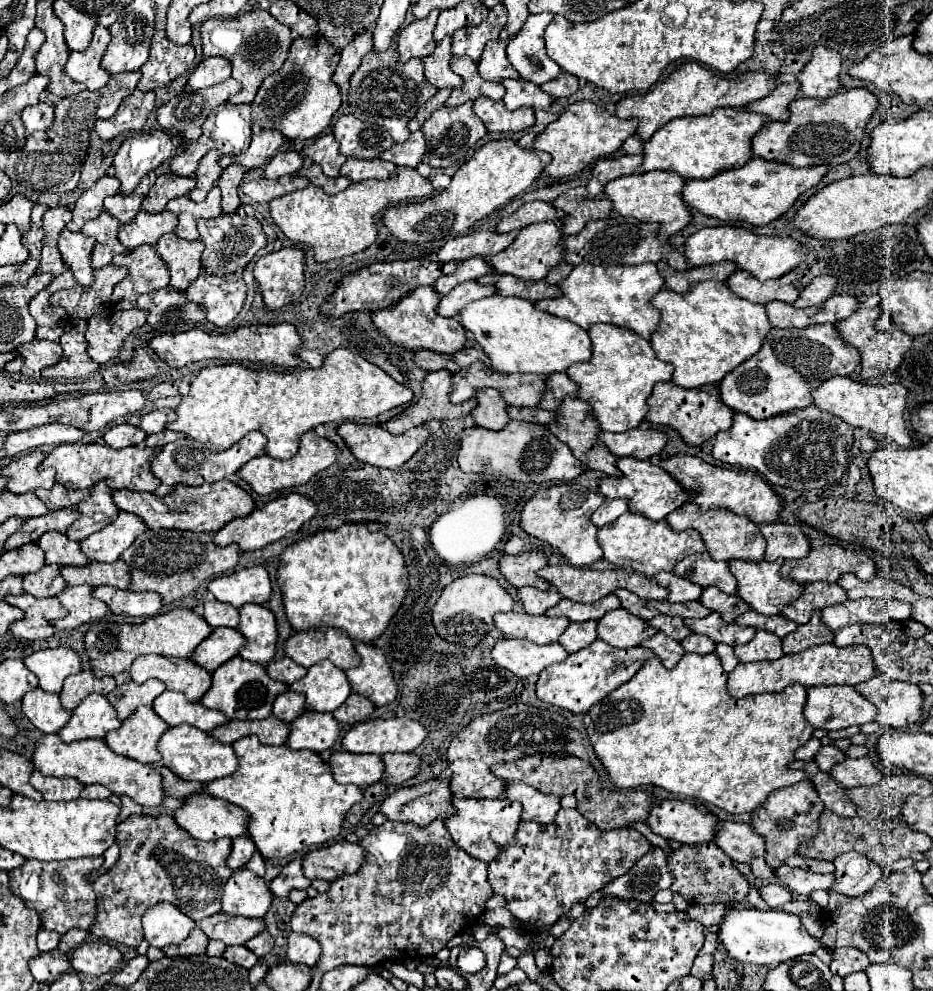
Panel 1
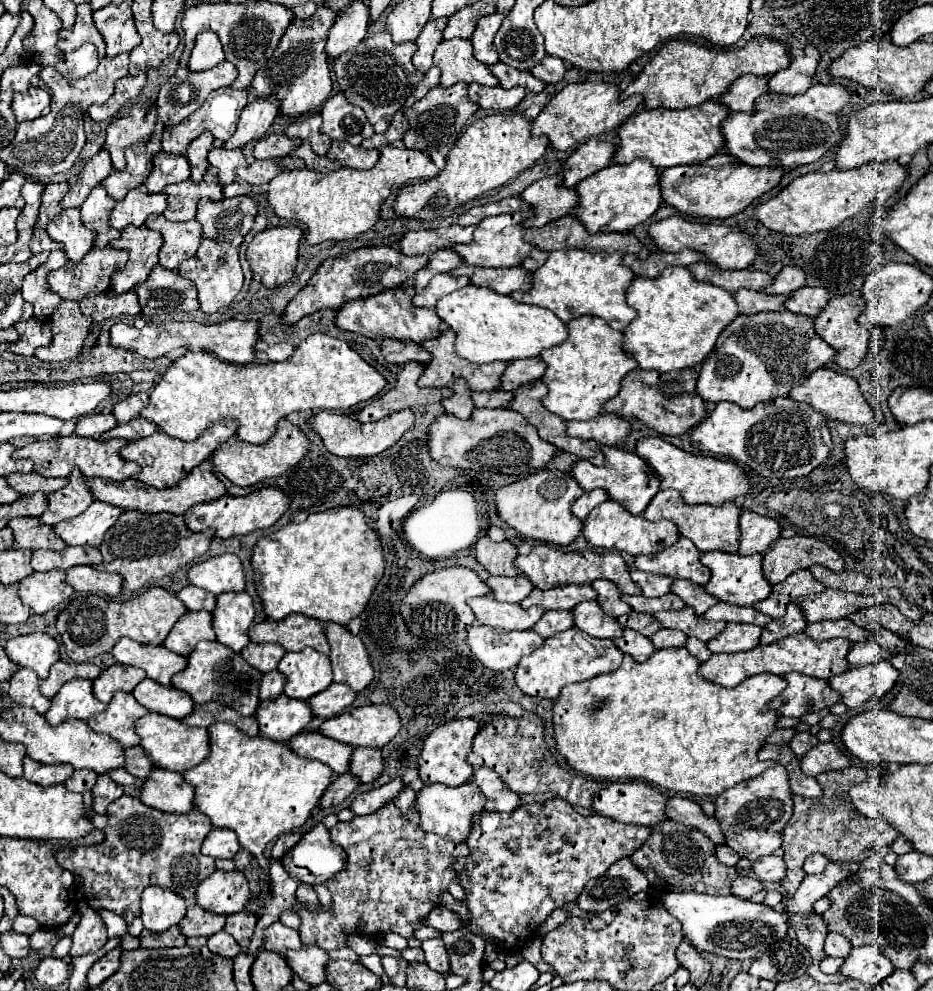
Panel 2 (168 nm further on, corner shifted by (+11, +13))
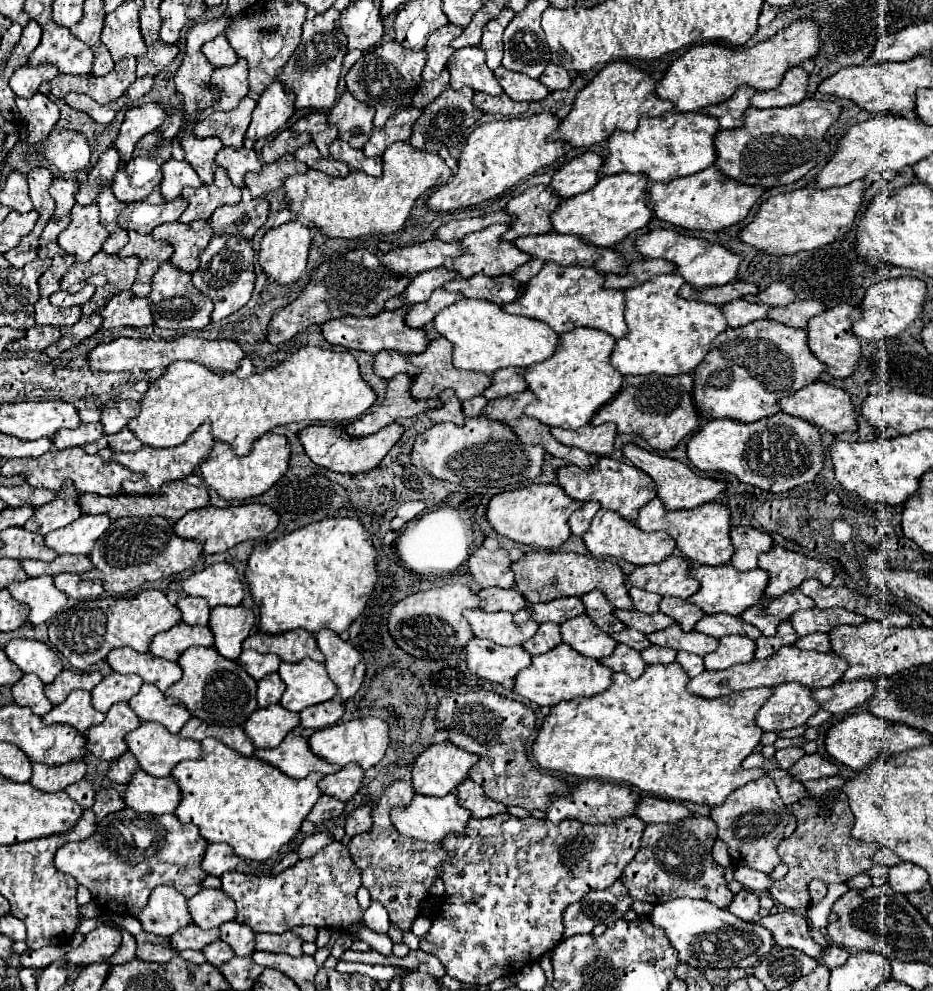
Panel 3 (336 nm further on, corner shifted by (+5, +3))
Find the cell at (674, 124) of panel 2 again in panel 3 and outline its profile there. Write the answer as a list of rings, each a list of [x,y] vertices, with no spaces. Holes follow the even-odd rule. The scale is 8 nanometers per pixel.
[[[670,112],[666,116],[642,116],[638,128],[630,132],[618,132],[608,138],[610,156],[602,164],[602,174],[642,172],[652,182],[670,182],[680,176],[690,176],[716,162],[714,136],[720,132],[718,118],[704,112]]]

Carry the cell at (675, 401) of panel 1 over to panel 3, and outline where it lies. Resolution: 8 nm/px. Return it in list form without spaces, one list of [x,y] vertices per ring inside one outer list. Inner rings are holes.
[[[624,376],[620,394],[602,406],[590,424],[614,422],[618,432],[622,434],[638,434],[642,436],[654,450],[672,450],[684,436],[692,434],[698,424],[698,412],[692,396],[692,376]]]

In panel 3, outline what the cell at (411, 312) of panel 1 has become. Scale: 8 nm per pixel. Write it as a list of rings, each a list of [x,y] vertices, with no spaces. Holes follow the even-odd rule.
[[[400,306],[396,310],[384,310],[376,316],[366,316],[366,318],[356,318],[356,316],[342,316],[338,320],[330,320],[322,326],[324,338],[334,344],[334,346],[344,346],[352,350],[364,350],[370,354],[378,354],[380,350],[398,350],[406,354],[420,354],[428,346],[428,336],[422,328],[410,328],[406,324],[406,314],[408,306]]]

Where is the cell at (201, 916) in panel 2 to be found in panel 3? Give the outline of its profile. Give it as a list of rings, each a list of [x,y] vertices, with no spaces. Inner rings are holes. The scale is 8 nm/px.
[[[190,924],[190,926],[186,926],[186,930],[180,930],[180,934],[174,934],[174,938],[170,938],[170,940],[172,940],[172,946],[178,952],[182,952],[186,948],[190,948],[190,950],[204,950],[210,942],[214,942],[218,938],[220,938],[220,930],[218,928],[202,930],[198,926]]]

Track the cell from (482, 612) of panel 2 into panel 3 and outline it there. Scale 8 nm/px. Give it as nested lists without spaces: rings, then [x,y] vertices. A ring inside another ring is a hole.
[[[466,610],[466,620],[472,626],[474,636],[492,640],[500,646],[516,646],[524,644],[528,638],[532,638],[538,630],[538,622],[528,620],[520,626],[514,624],[510,612],[484,612],[484,610]]]

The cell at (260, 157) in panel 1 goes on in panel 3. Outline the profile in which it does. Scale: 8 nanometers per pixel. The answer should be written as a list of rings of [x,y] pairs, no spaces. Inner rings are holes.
[[[276,80],[262,92],[252,114],[252,122],[246,130],[246,140],[258,142],[276,134],[294,114],[294,94]]]

